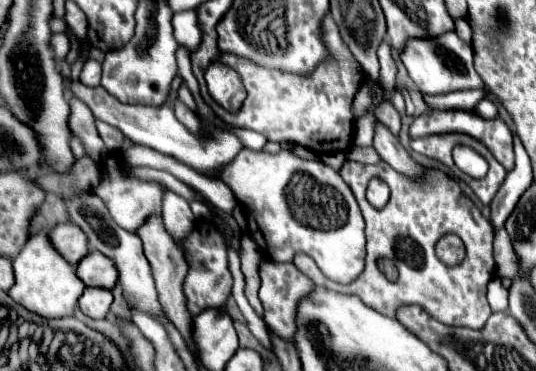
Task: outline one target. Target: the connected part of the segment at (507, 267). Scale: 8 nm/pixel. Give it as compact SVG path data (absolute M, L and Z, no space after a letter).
M498 229L496 237L494 237L494 259L496 259L496 275L498 277L520 277L518 271L518 261L516 261L516 253L512 249L510 237L506 233L506 229Z

